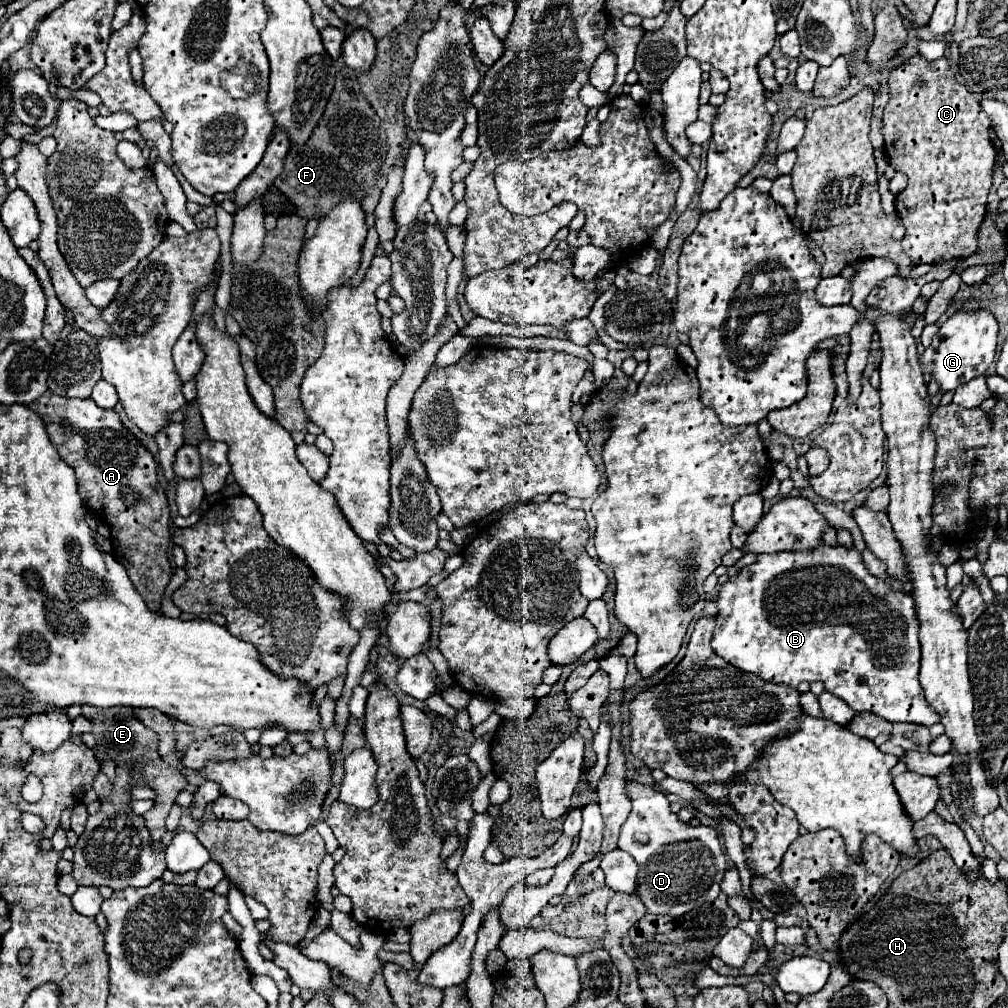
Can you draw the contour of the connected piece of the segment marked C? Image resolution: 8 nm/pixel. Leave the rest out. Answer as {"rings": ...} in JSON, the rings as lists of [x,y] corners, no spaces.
{"rings":[[[914,56],[910,58],[906,64],[898,66],[892,70],[890,74],[890,80],[888,80],[888,88],[890,88],[890,100],[884,108],[884,150],[890,158],[890,164],[894,170],[898,172],[904,172],[908,176],[908,186],[896,196],[896,210],[898,210],[898,216],[902,218],[902,224],[906,228],[906,234],[902,238],[902,248],[904,252],[910,256],[910,260],[914,264],[930,264],[930,266],[942,266],[942,264],[948,264],[952,260],[966,260],[970,256],[974,256],[978,252],[978,232],[980,232],[980,226],[984,222],[984,216],[986,216],[986,208],[988,208],[988,192],[990,192],[990,186],[992,186],[992,170],[994,170],[994,162],[996,162],[996,150],[988,138],[988,128],[990,128],[990,120],[986,116],[986,112],[982,112],[980,104],[976,102],[974,94],[970,94],[960,82],[956,82],[954,78],[954,72],[948,64],[946,58],[940,58],[936,62],[926,62],[922,56]]]}

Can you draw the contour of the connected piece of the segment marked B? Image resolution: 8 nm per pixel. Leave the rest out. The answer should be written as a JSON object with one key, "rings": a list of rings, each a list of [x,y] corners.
{"rings":[[[820,544],[818,548],[812,548],[808,552],[778,552],[778,554],[762,554],[758,560],[746,568],[742,568],[736,576],[732,576],[718,594],[718,624],[712,638],[712,648],[718,656],[722,656],[726,662],[734,664],[736,668],[742,668],[744,672],[752,672],[756,676],[762,676],[764,680],[772,680],[776,684],[788,684],[798,686],[800,682],[814,682],[822,680],[826,690],[834,696],[842,698],[852,710],[856,712],[874,712],[880,718],[888,722],[916,722],[916,724],[934,724],[940,722],[940,716],[926,704],[922,686],[918,682],[918,668],[920,668],[920,642],[918,642],[918,618],[914,608],[914,598],[906,596],[904,592],[894,592],[884,580],[874,578],[862,564],[862,554],[858,550],[846,550],[840,544],[828,546]]]}

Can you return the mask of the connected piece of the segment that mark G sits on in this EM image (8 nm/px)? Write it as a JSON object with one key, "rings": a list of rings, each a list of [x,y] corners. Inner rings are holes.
{"rings":[[[988,310],[978,312],[956,312],[952,314],[932,338],[932,344],[924,350],[920,364],[926,374],[930,374],[942,392],[956,390],[960,384],[966,384],[982,374],[986,374],[988,366],[994,362],[996,352],[996,336],[998,322]]]}

